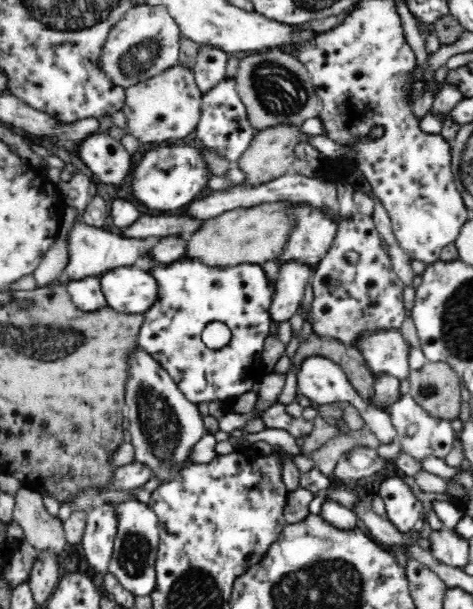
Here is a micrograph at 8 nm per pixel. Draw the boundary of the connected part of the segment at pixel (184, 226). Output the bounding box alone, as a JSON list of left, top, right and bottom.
[120,214,206,238]

